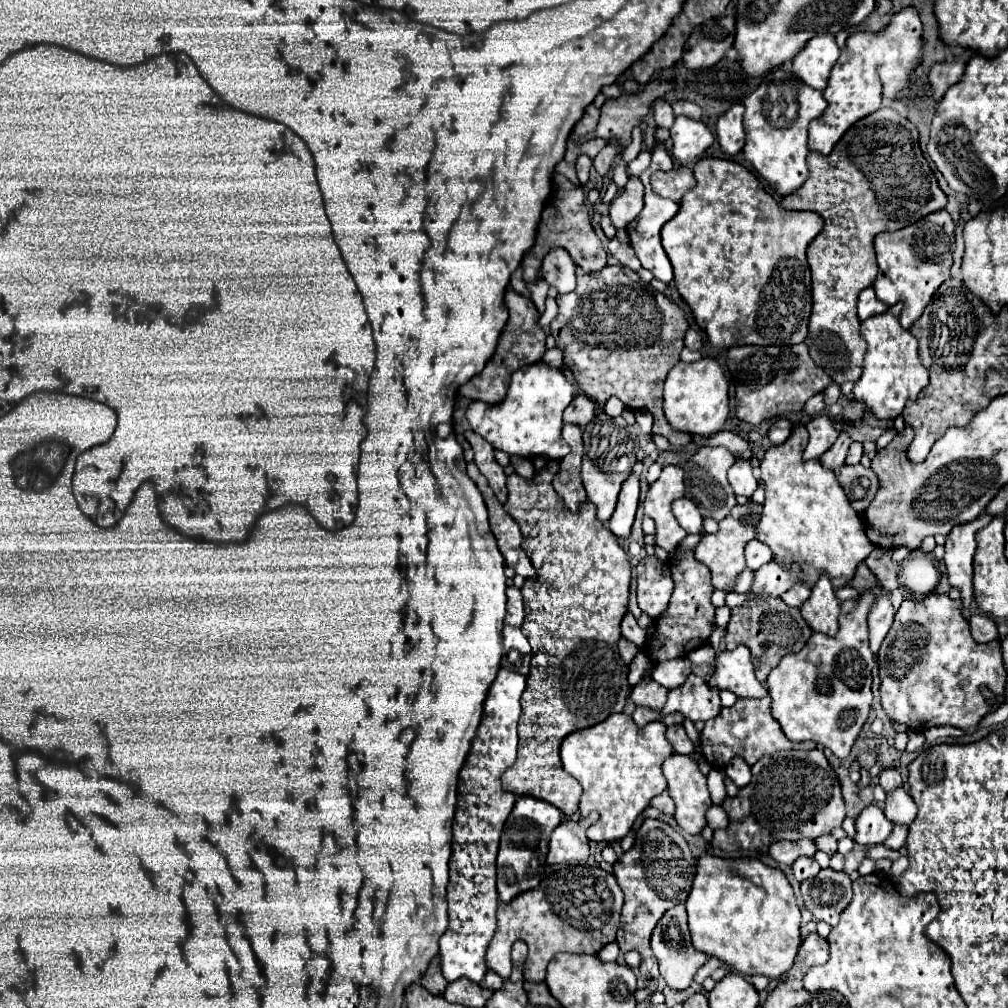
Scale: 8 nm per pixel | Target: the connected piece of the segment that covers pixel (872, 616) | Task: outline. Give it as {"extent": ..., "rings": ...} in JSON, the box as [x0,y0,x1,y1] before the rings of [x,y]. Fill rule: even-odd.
{"extent":[867,593,895,653],"rings":[[[883,593],[879,599],[873,601],[871,609],[869,609],[869,617],[867,617],[867,625],[869,625],[869,641],[871,641],[871,651],[877,653],[881,641],[885,639],[887,631],[891,629],[893,623],[893,615],[895,609],[889,601],[889,597]]]}

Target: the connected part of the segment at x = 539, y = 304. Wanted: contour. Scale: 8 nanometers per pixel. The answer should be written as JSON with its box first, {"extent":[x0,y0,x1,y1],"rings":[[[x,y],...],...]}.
{"extent":[527,281,549,313],"rings":[[[539,281],[539,283],[529,283],[527,285],[529,291],[531,291],[531,301],[535,303],[535,307],[539,309],[539,313],[545,311],[545,299],[547,299],[547,291],[549,291],[549,285],[547,281]]]}

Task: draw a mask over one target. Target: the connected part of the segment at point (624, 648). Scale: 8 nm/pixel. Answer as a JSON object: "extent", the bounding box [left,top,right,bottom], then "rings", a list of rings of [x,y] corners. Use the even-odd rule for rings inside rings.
{"extent":[619,551,715,679],"rings":[[[681,551],[679,557],[675,553],[671,553],[669,563],[671,563],[669,565],[671,577],[675,581],[675,591],[671,595],[667,611],[655,619],[655,633],[647,641],[647,647],[639,649],[639,647],[633,647],[633,643],[627,641],[625,637],[619,639],[619,655],[621,655],[625,665],[631,665],[631,661],[635,659],[635,655],[639,651],[645,651],[645,655],[649,657],[651,667],[645,669],[643,679],[651,679],[651,669],[655,663],[669,661],[675,657],[685,657],[693,649],[707,645],[709,637],[715,629],[715,607],[711,603],[711,595],[713,595],[715,587],[711,583],[711,571],[695,559],[693,551]]]}

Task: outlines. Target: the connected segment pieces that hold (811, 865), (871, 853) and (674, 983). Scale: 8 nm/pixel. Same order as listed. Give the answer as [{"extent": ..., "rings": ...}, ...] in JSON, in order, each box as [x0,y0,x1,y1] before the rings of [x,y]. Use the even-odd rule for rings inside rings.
[{"extent":[793,857,819,881],"rings":[[[803,857],[803,859],[797,859],[793,863],[793,873],[797,877],[797,881],[805,881],[805,879],[811,879],[819,873],[819,863],[813,859],[813,857]]]},{"extent":[868,845,899,859],"rings":[[[873,845],[868,848],[868,858],[873,859],[885,859],[885,857],[889,857],[889,859],[899,859],[899,853],[897,851],[891,851],[891,849],[887,849],[885,845]]]},{"extent":[651,905,707,991],"rings":[[[683,905],[669,911],[655,925],[653,935],[651,935],[651,949],[653,949],[653,953],[655,953],[657,961],[659,961],[661,977],[665,979],[665,983],[671,989],[677,989],[677,991],[685,991],[693,983],[693,977],[695,977],[697,969],[703,967],[705,961],[707,961],[707,955],[703,955],[701,951],[695,951],[695,947],[691,945],[691,937],[689,937],[689,929],[687,929],[687,915],[685,915]],[[675,911],[681,911],[681,913],[675,913]]]}]

